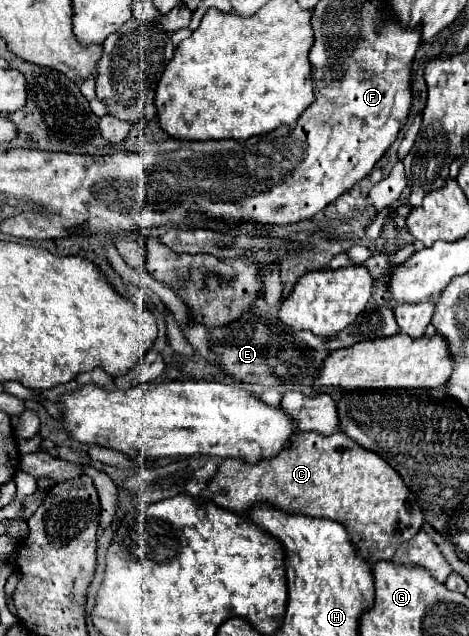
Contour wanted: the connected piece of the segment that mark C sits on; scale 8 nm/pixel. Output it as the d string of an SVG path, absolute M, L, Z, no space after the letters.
M297 432L279 454L249 464L227 458L215 478L201 494L207 500L245 514L253 502L269 502L285 512L301 512L341 522L359 556L369 564L391 560L395 550L411 540L423 524L421 508L407 490L401 476L371 450L365 450L345 432L323 436L319 432Z

